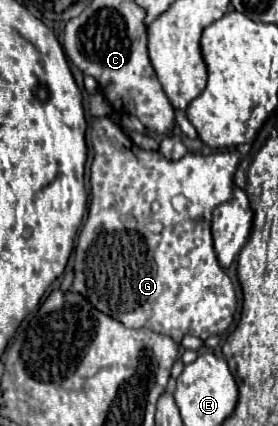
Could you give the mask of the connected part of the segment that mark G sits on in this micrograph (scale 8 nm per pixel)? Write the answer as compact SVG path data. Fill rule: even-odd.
M108 117L92 121L92 147L92 203L76 245L72 291L88 299L94 309L118 319L126 327L148 327L172 337L176 343L180 343L184 335L194 335L204 341L212 335L226 333L234 319L236 295L232 281L214 255L210 219L214 207L232 197L234 171L240 155L236 151L214 153L208 157L186 153L180 161L166 161L158 151L138 149ZM176 195L184 195L188 199L188 209L182 213L172 205ZM152 201L160 201L160 211L150 217ZM150 221L160 221L164 225L162 231L152 233L146 227Z

